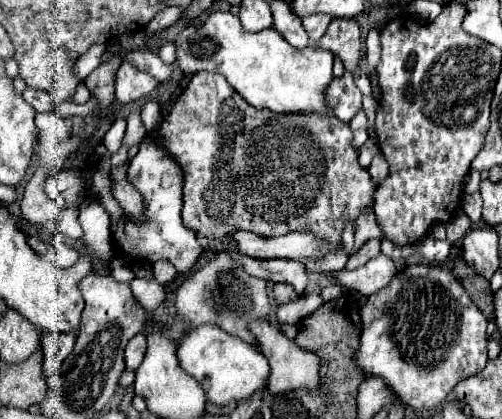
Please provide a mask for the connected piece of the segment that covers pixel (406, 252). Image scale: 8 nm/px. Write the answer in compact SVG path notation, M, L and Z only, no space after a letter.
M388 239L381 242L381 253L393 260L406 259L414 254L410 246L398 246Z

